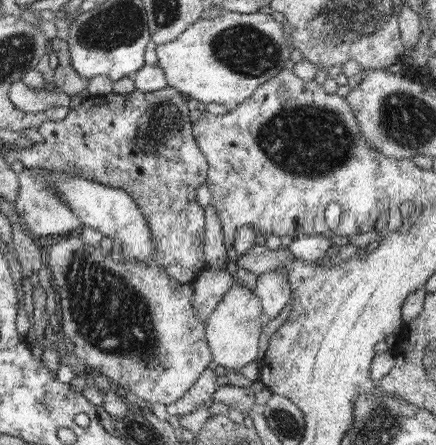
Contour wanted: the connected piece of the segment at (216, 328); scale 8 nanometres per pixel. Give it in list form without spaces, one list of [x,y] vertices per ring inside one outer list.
[[[235,275],[231,284],[231,288],[221,298],[213,314],[206,319],[204,326],[207,328],[209,346],[212,347],[215,356],[213,361],[229,372],[237,372],[247,363],[257,359],[257,343],[261,337],[263,323],[259,319],[261,315],[261,305],[257,301],[259,298],[253,294],[253,291],[245,289]]]

